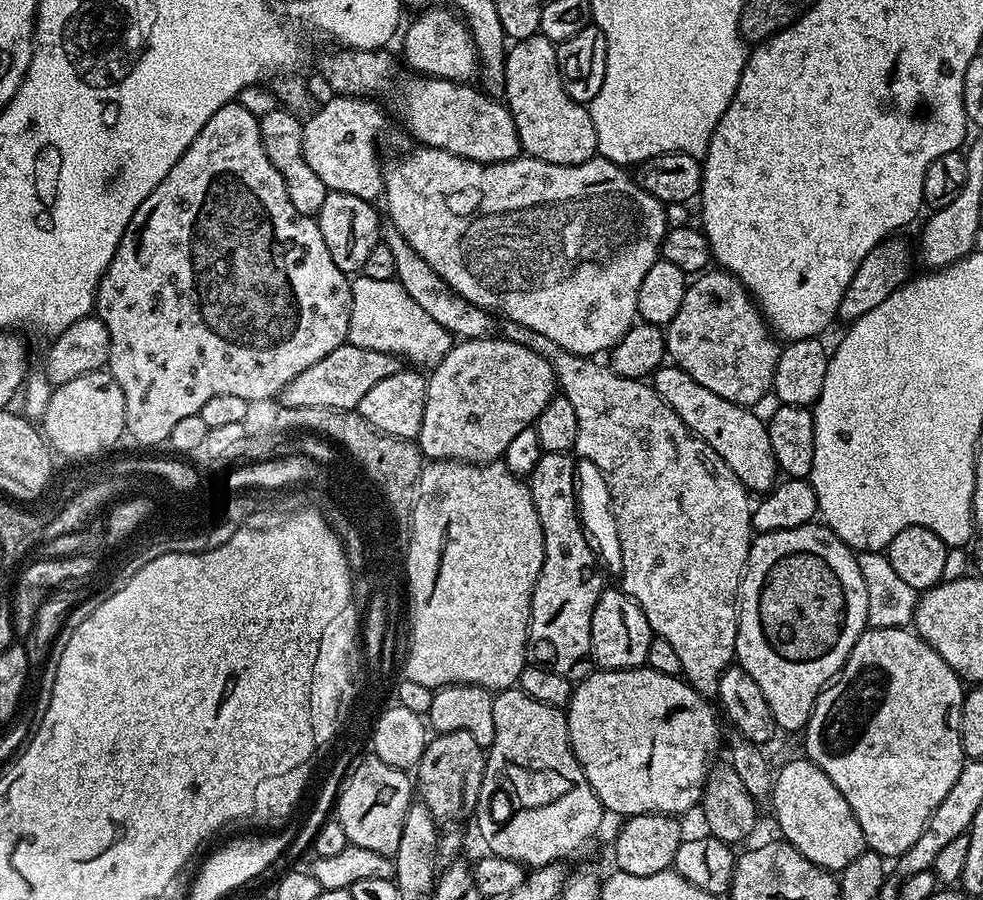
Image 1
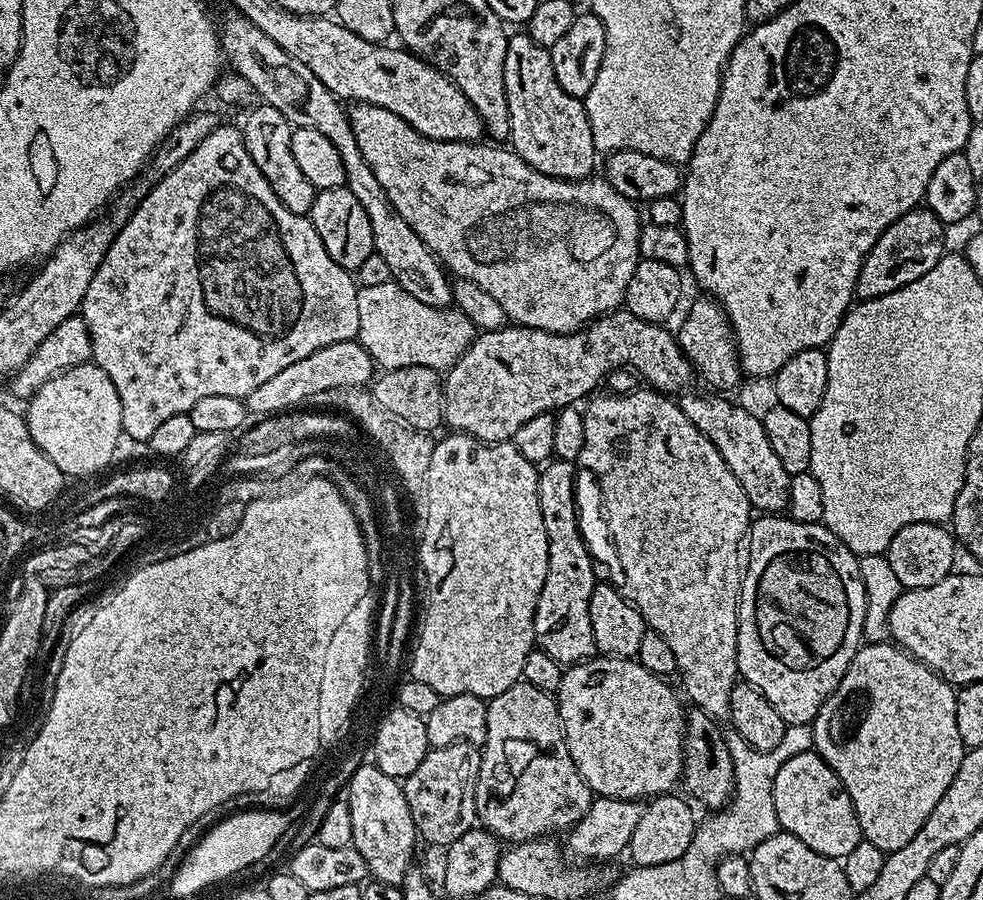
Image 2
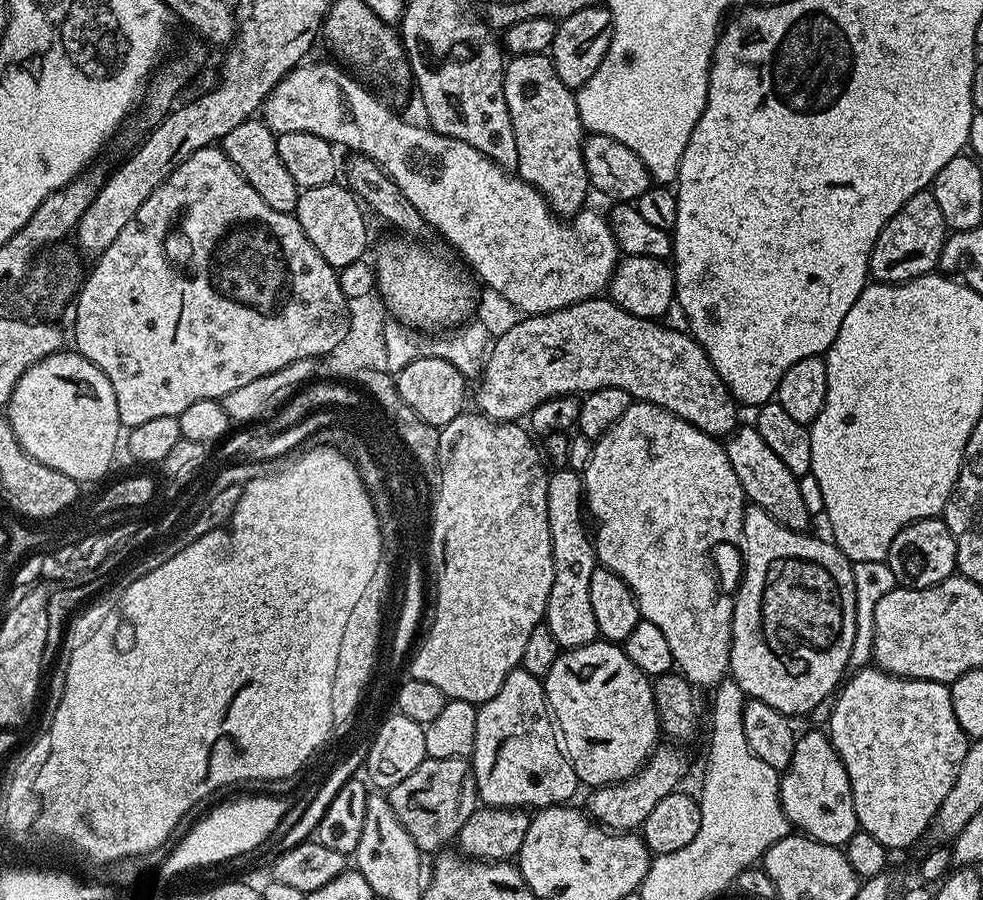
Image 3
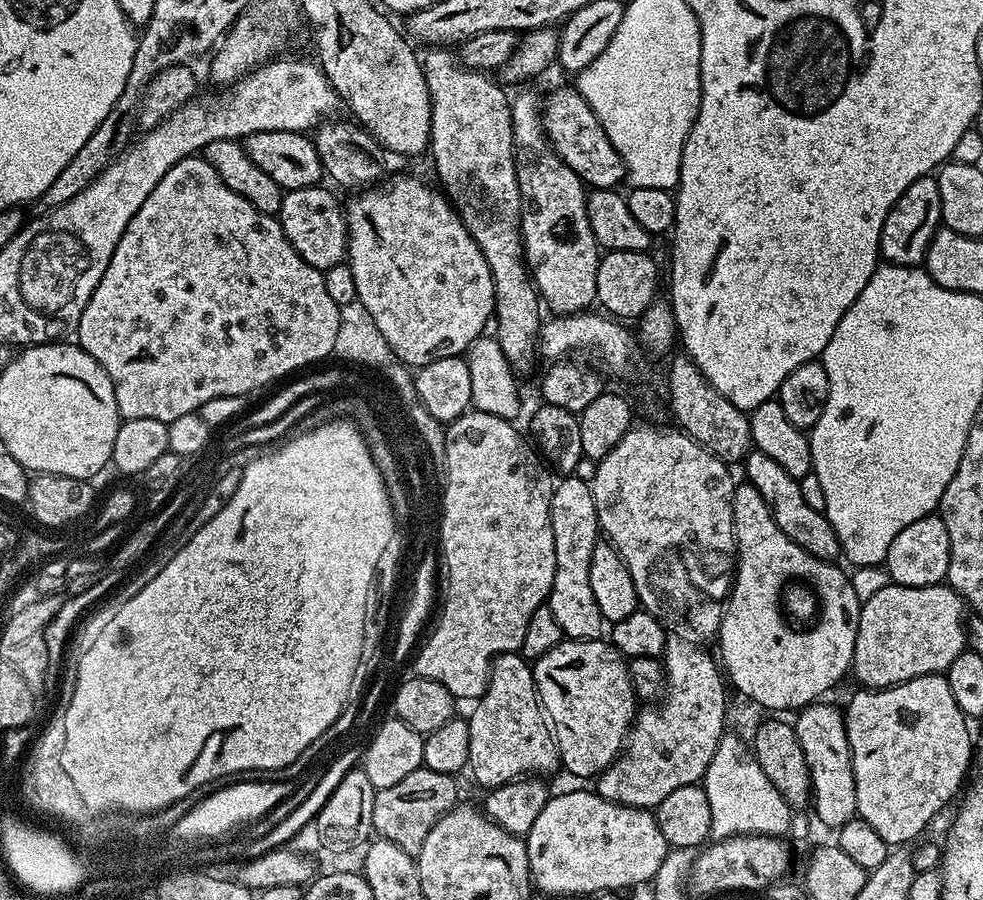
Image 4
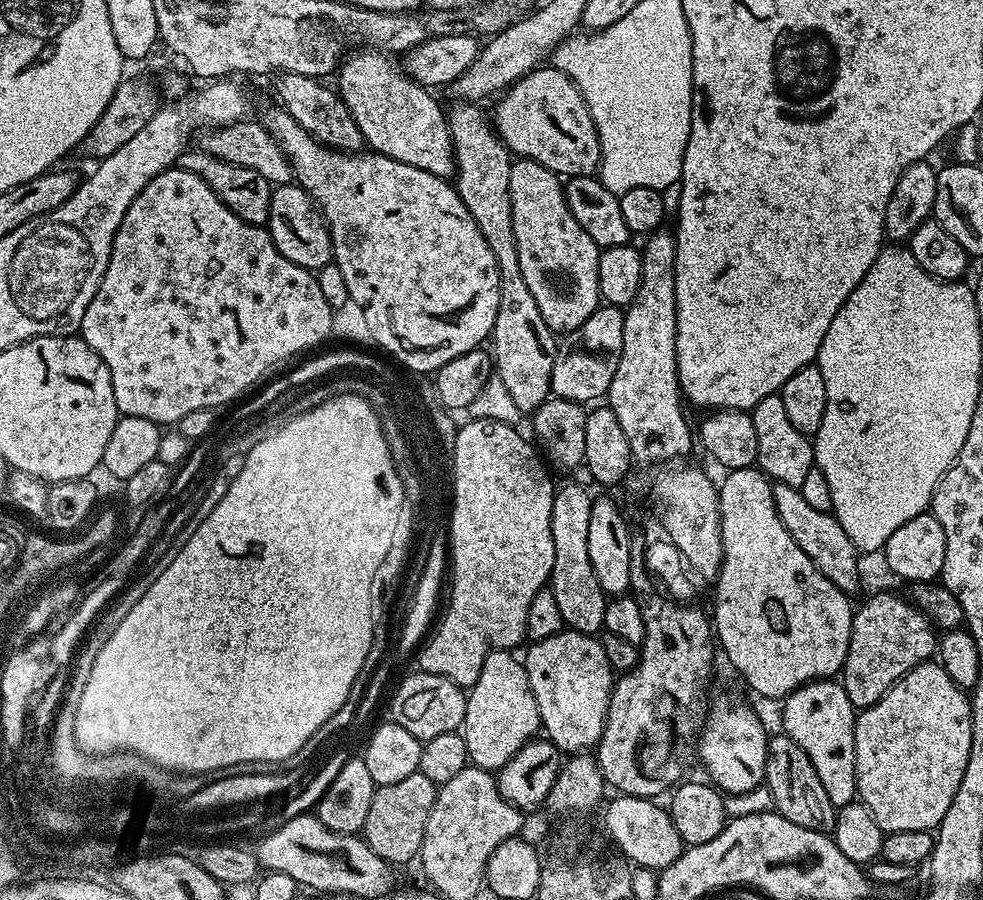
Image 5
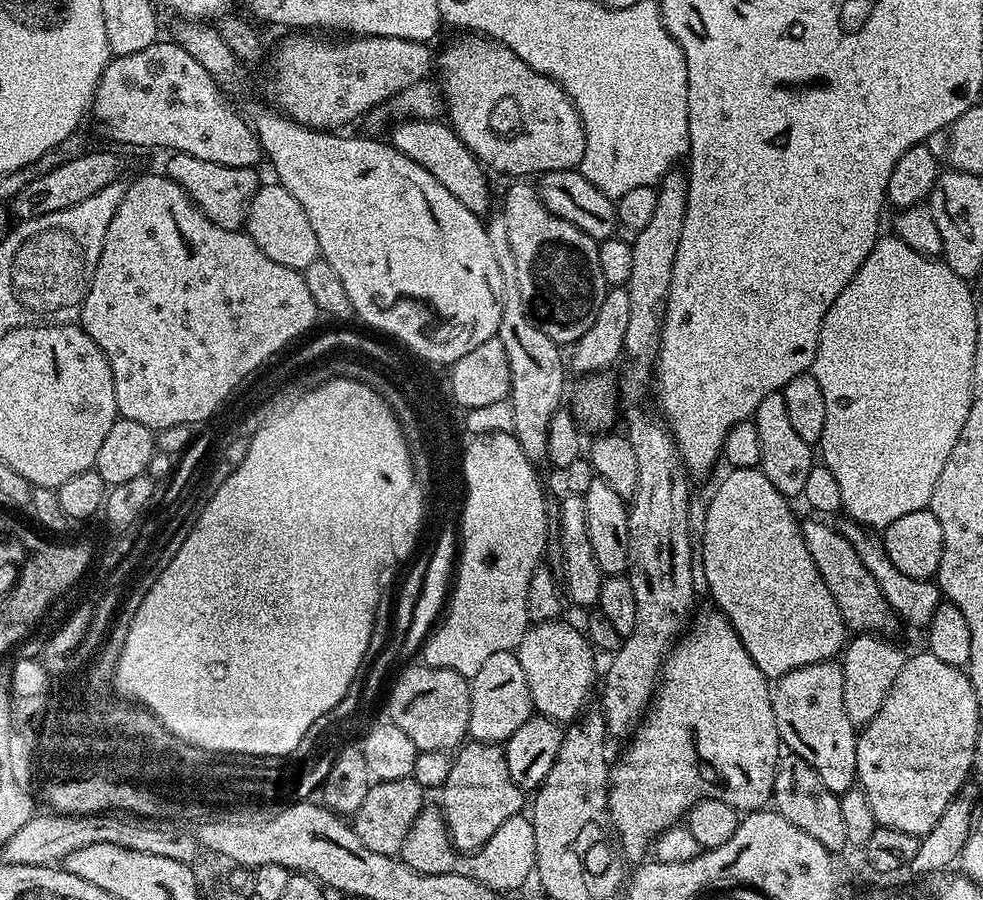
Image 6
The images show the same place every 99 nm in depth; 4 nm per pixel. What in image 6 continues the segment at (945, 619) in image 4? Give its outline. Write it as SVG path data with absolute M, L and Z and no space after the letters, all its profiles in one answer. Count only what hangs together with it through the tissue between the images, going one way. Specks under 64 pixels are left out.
M856 634L842 649L842 706L846 706L846 718L858 730L864 729L882 710L882 702L886 702L886 694L890 694L906 659L906 652L898 645L884 640L887 639L876 634Z

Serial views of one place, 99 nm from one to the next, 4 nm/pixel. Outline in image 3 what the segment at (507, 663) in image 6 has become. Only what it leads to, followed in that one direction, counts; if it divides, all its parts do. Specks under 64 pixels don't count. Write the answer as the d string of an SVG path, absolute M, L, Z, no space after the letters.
M522 667L515 668L510 674L506 674L502 690L498 690L498 694L494 694L494 698L490 698L485 704L479 705L476 713L478 731L474 734L474 750L470 763L481 805L513 810L539 810L571 801L571 796L575 794L576 788L578 789L576 772L572 769L572 761L562 751L558 729L550 715L541 677L526 674Z

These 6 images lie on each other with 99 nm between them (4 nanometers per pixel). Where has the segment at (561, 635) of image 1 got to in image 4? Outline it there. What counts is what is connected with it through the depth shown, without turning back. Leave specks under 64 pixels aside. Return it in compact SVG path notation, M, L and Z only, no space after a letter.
M565 475L555 481L550 498L550 526L554 530L554 582L546 601L546 607L554 614L558 626L562 626L565 637L569 640L601 639L606 621L602 618L602 610L598 610L598 602L590 591L590 554L594 554L594 546L601 539L602 533L598 522L598 510L594 506L594 494L591 484L582 482L574 475Z

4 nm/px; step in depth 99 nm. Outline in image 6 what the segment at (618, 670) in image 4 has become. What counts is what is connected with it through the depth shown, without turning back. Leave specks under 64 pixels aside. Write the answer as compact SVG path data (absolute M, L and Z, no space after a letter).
M561 618L532 624L525 632L520 647L515 649L530 686L533 709L539 715L561 722L571 722L585 711L588 691L598 680L597 653L585 633L579 627L576 629L574 625L567 624L566 620Z

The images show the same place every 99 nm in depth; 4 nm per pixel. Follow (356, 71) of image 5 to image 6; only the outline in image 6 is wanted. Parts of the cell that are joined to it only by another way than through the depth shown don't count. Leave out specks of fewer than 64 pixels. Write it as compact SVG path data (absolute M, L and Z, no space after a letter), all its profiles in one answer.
M406 120L397 123L392 130L390 142L396 149L406 154L406 158L418 162L422 170L430 170L430 174L434 174L434 178L438 178L438 182L442 182L442 186L446 186L446 190L450 190L450 194L454 194L454 198L466 206L466 210L479 217L485 215L484 211L492 204L489 173L475 154L460 141L452 127L440 120Z

